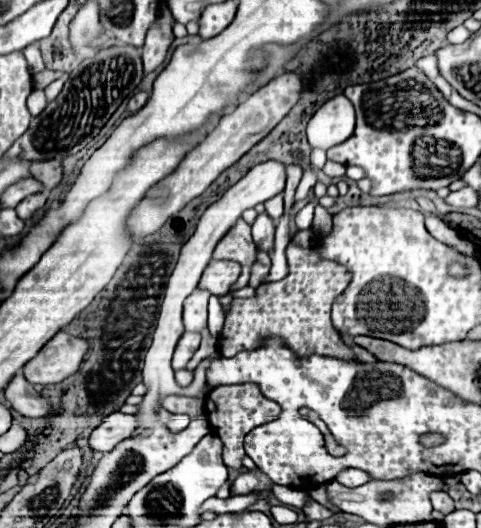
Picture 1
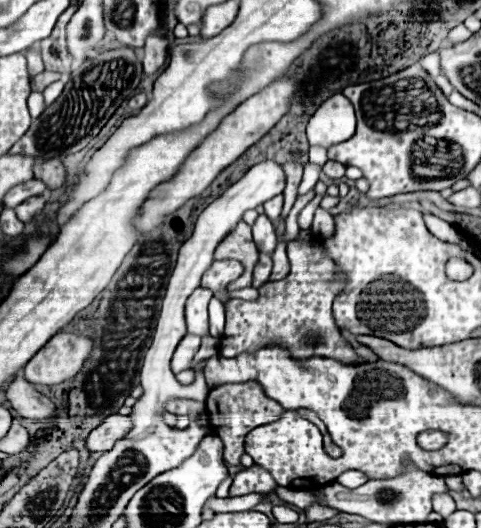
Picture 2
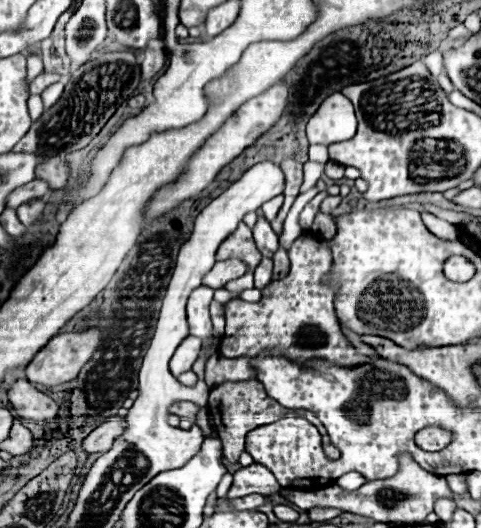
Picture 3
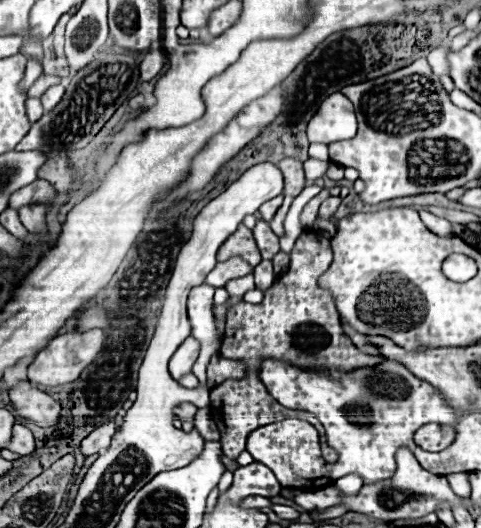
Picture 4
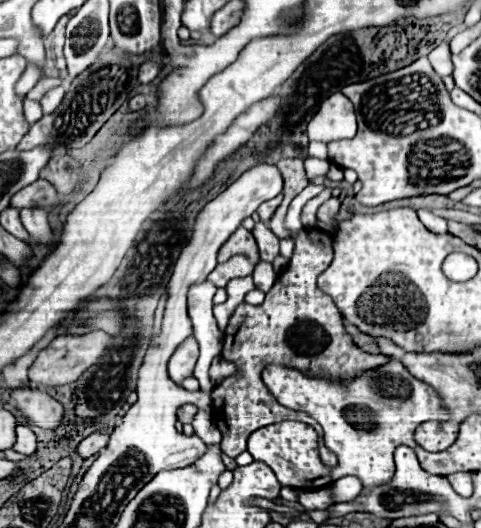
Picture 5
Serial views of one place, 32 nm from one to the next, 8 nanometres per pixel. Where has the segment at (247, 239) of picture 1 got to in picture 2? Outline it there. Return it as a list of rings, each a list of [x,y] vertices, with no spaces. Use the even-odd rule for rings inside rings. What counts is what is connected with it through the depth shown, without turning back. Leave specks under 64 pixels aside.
[[[238,222],[238,228],[218,244],[218,250],[214,254],[216,260],[240,260],[244,264],[244,274],[234,280],[234,284],[228,284],[228,290],[242,290],[252,286],[252,270],[258,264],[258,248],[252,242],[252,232],[246,222]]]

